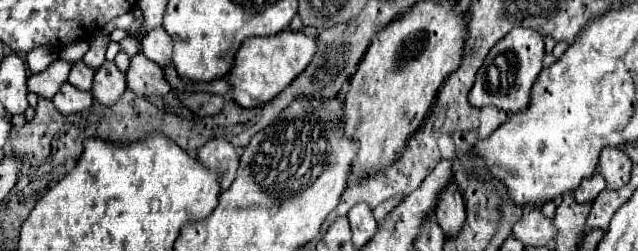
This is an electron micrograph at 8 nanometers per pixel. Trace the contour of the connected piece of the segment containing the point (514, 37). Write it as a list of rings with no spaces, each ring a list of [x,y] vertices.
[[[513,28],[505,38],[501,38],[491,52],[487,54],[481,70],[477,72],[475,86],[469,92],[469,102],[475,108],[483,106],[497,106],[507,114],[517,114],[525,110],[531,102],[531,90],[543,70],[543,36],[537,30],[529,28]]]

